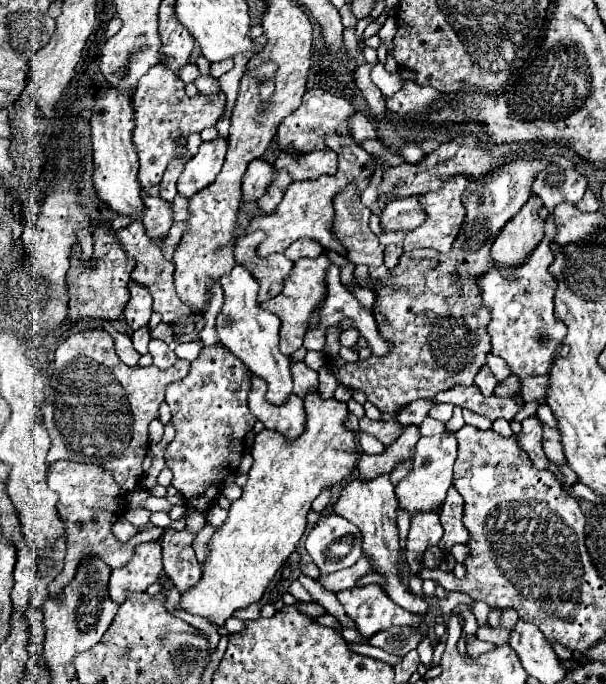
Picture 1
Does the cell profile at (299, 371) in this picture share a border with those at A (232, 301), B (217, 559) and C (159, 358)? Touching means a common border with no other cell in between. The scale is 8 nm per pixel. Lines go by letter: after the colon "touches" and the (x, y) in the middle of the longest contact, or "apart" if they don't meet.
A: touches (291, 376)
B: touches (309, 392)
C: apart

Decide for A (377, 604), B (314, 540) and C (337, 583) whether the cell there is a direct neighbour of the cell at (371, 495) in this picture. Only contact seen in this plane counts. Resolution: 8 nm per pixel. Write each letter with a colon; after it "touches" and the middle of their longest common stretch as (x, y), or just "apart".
A: touches (398, 604)
B: touches (356, 528)
C: touches (368, 563)

